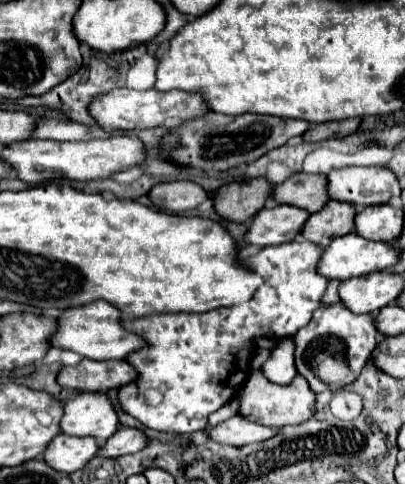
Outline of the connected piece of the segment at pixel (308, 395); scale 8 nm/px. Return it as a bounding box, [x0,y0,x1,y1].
[239,369,315,429]

